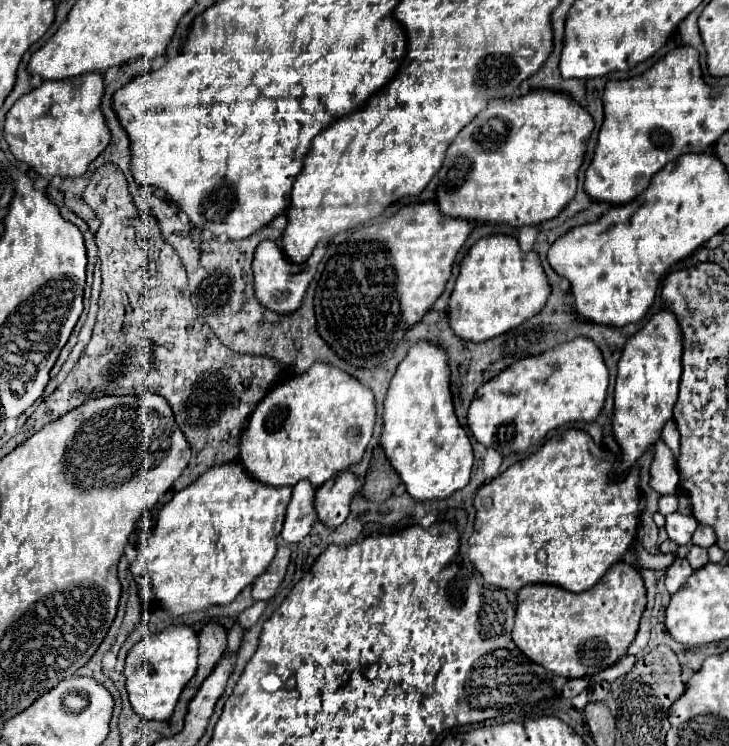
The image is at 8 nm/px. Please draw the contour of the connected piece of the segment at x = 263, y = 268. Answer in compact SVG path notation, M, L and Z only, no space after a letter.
M274 240L260 242L256 248L256 254L254 254L254 264L252 264L252 268L254 268L254 290L258 294L258 300L266 308L270 308L272 312L278 312L278 314L288 314L288 312L298 310L298 306L302 304L302 298L306 294L306 288L316 274L316 266L322 260L324 252L326 252L326 244L318 244L304 264L294 264L286 258L286 254L278 242L274 242Z

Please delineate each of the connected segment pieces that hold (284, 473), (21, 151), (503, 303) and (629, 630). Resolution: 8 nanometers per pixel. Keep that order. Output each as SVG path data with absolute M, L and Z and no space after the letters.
M316 362L304 374L276 384L264 396L242 432L238 460L260 482L294 486L306 478L318 488L336 472L362 460L374 424L374 392L348 372L328 362Z
M88 72L68 80L42 82L14 102L6 114L4 136L10 152L34 166L44 176L82 176L88 164L104 152L110 142L110 130L102 114L104 76L100 72Z
M506 234L480 238L464 256L460 276L450 296L448 316L456 336L482 342L500 336L536 316L552 292L538 252L522 252L518 240Z
M626 562L614 564L602 580L580 594L552 584L526 584L518 590L512 638L536 664L564 678L602 672L626 654L646 610L646 586L640 572Z

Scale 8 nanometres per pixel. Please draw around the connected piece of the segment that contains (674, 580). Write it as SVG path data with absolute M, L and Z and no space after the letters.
M678 558L678 560L666 570L666 590L668 590L670 594L678 592L678 590L686 584L686 580L690 578L692 572L694 572L694 570L692 570L692 566L688 564L688 560L686 560L686 558Z

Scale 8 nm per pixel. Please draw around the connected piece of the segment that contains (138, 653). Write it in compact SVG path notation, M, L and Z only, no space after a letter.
M170 624L160 634L144 638L128 650L124 678L130 704L144 720L168 720L180 698L180 692L196 674L198 638L186 624Z

